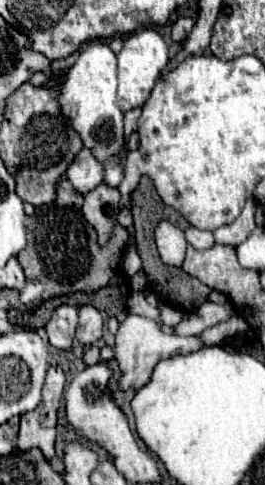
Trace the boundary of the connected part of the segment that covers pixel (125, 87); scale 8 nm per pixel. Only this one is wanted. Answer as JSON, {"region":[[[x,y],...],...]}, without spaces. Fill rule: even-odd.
{"region":[[[139,30],[135,34],[131,34],[125,40],[125,46],[121,50],[119,58],[119,88],[117,88],[117,104],[123,112],[139,108],[145,104],[145,100],[149,98],[149,92],[153,90],[157,78],[161,76],[161,72],[167,68],[169,64],[169,52],[167,52],[167,44],[165,40],[155,32],[155,30]]]}

